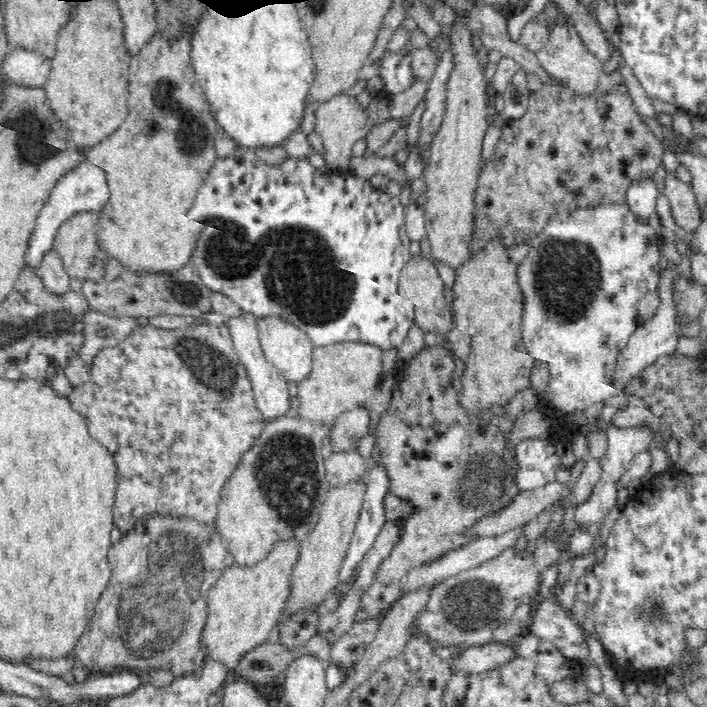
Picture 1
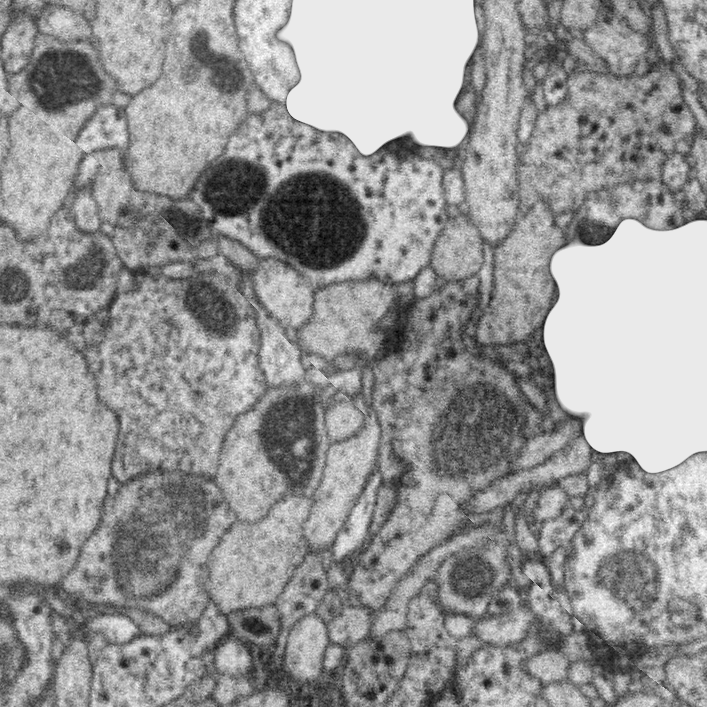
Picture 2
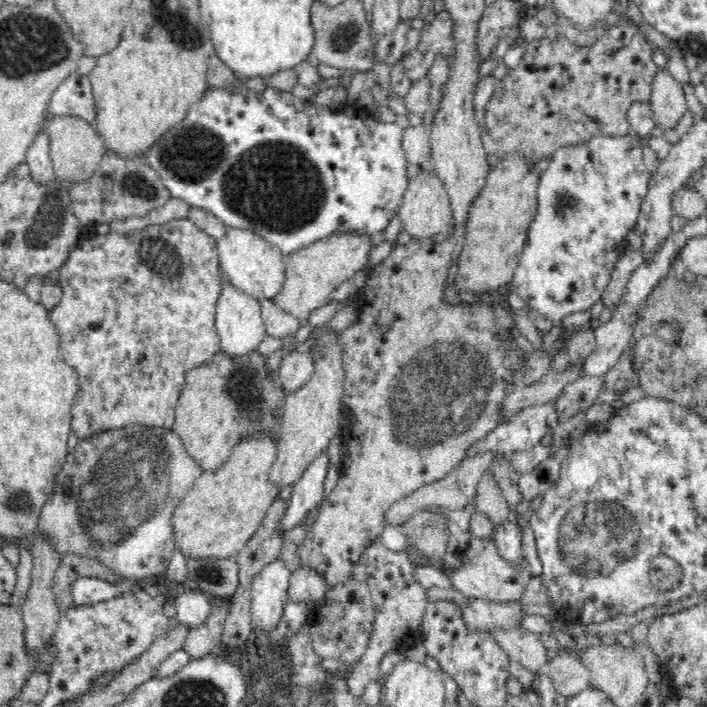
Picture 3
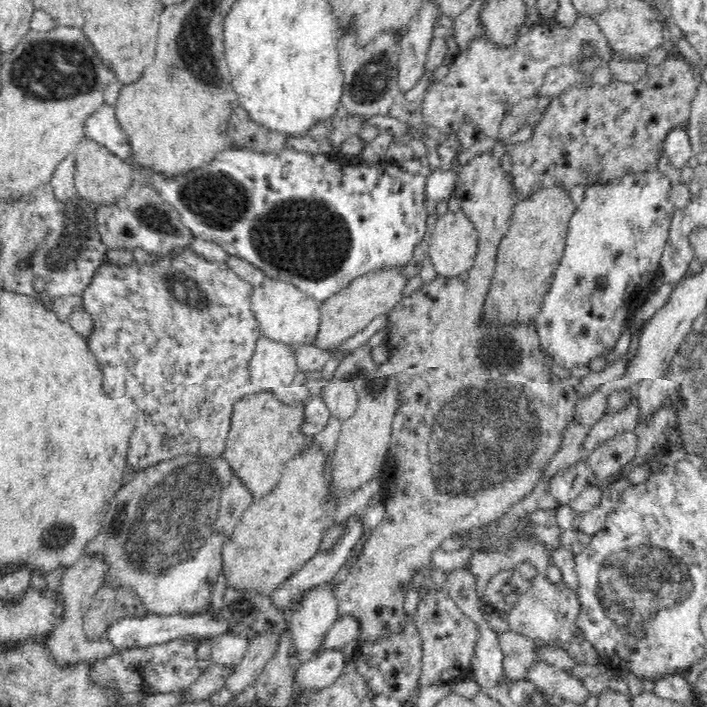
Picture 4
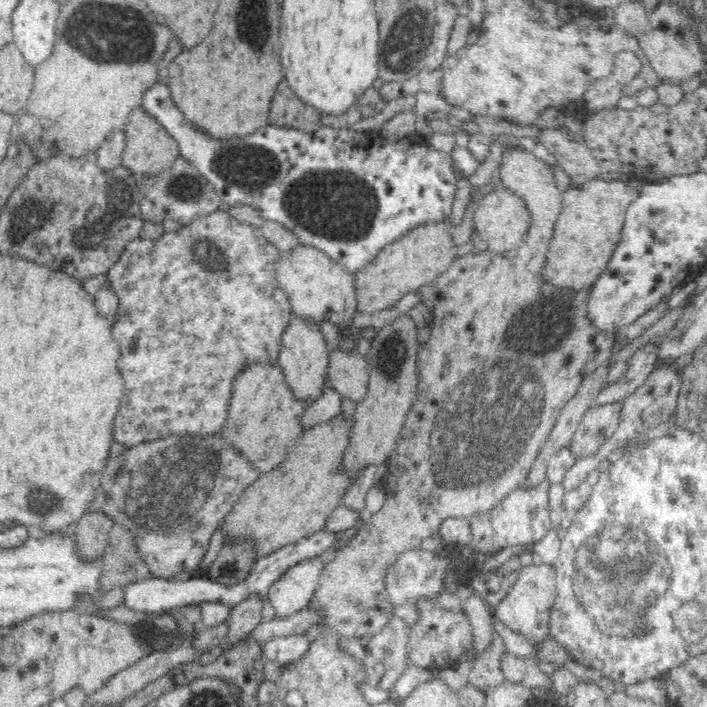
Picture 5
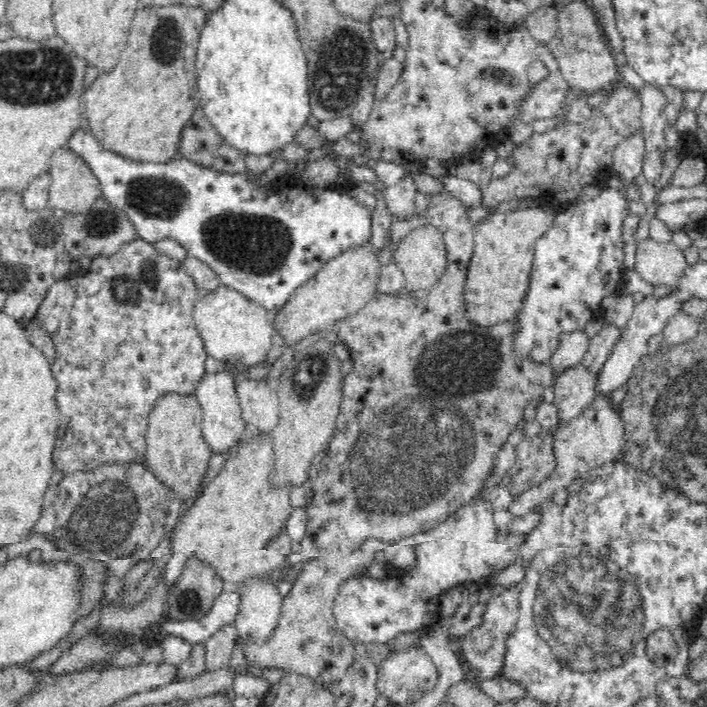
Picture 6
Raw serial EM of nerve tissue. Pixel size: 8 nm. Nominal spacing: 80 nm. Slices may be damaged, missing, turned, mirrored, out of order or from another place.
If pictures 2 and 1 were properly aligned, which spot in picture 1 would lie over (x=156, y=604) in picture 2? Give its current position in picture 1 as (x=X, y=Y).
(x=163, y=653)

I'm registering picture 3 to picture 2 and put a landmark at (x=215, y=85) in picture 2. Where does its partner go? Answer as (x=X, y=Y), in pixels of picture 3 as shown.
(x=177, y=52)

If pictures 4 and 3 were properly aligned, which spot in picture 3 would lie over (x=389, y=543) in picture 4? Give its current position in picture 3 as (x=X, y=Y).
(x=343, y=506)

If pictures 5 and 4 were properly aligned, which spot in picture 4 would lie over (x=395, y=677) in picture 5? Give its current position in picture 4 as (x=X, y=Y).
(x=416, y=690)

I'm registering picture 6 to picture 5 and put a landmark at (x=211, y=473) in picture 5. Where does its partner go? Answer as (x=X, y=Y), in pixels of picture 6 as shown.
(x=139, y=509)

